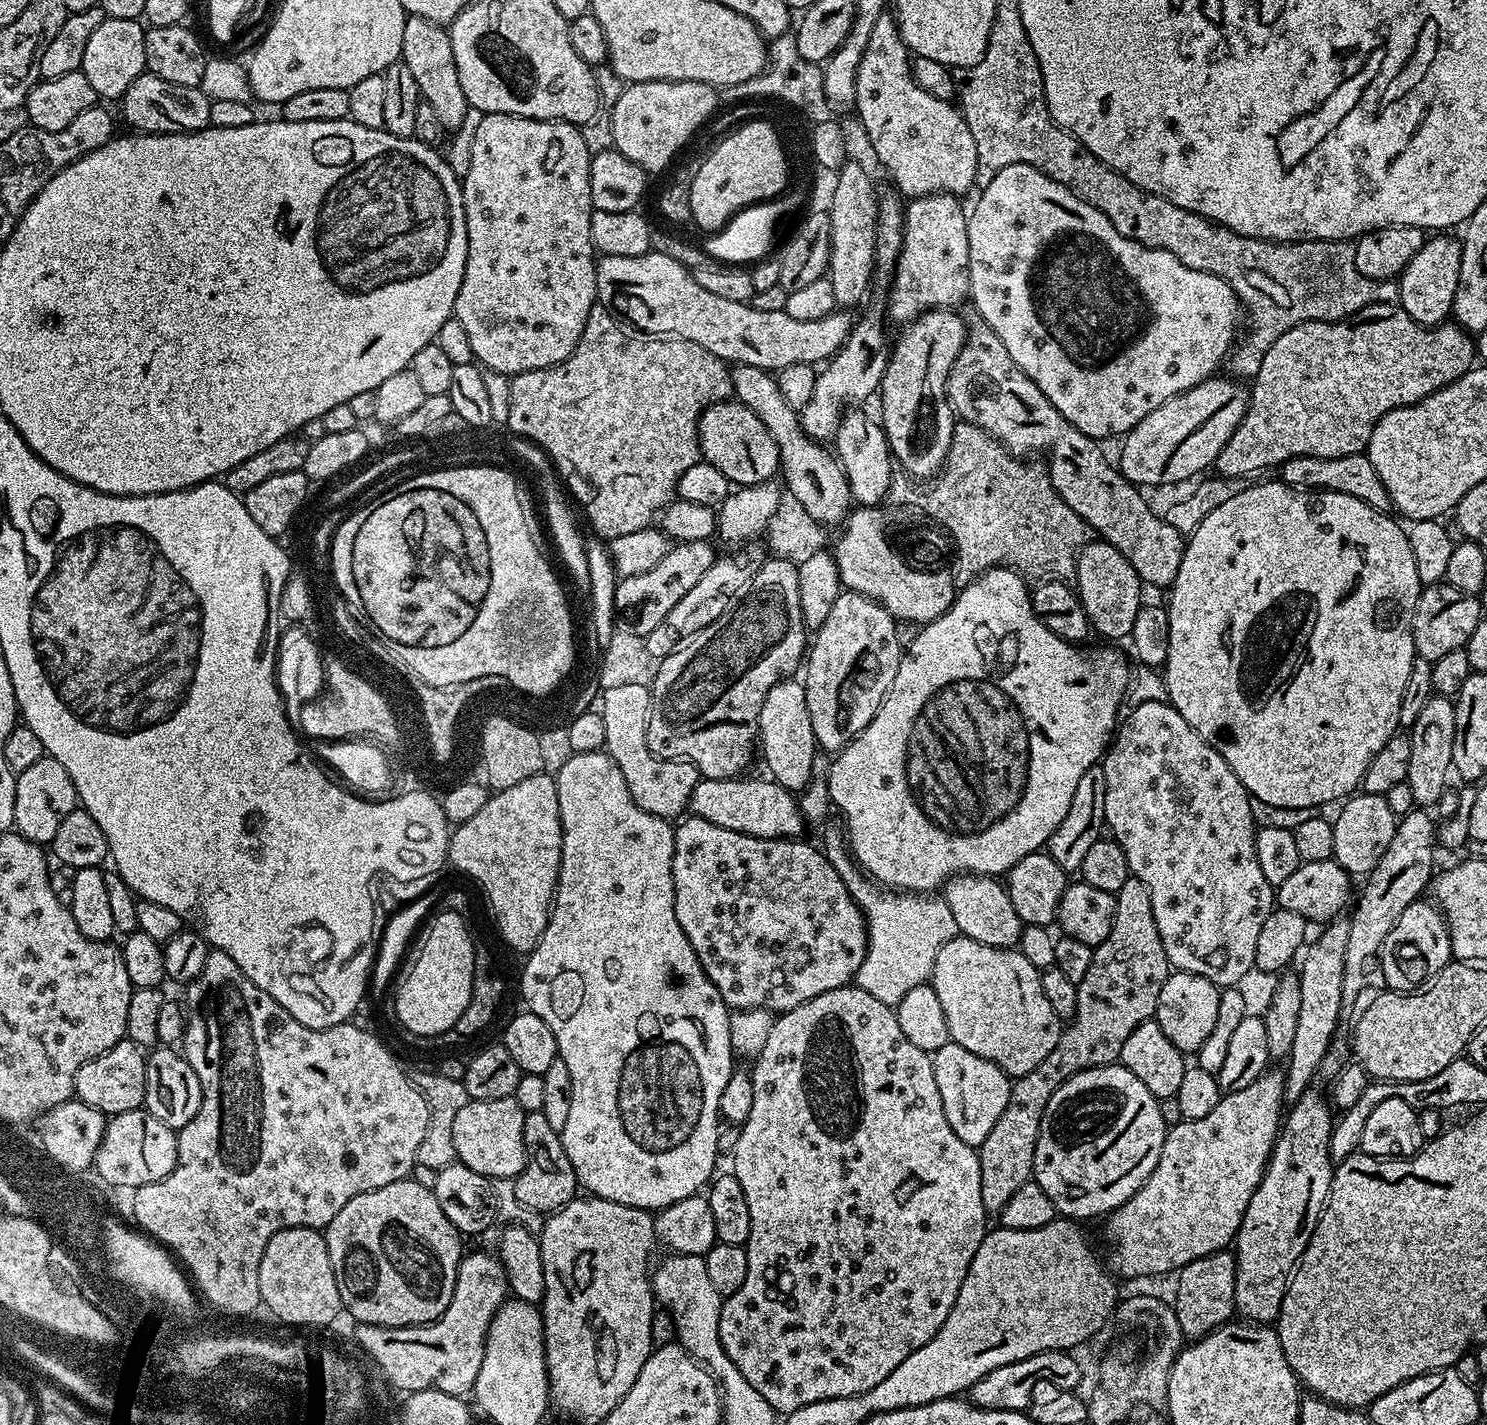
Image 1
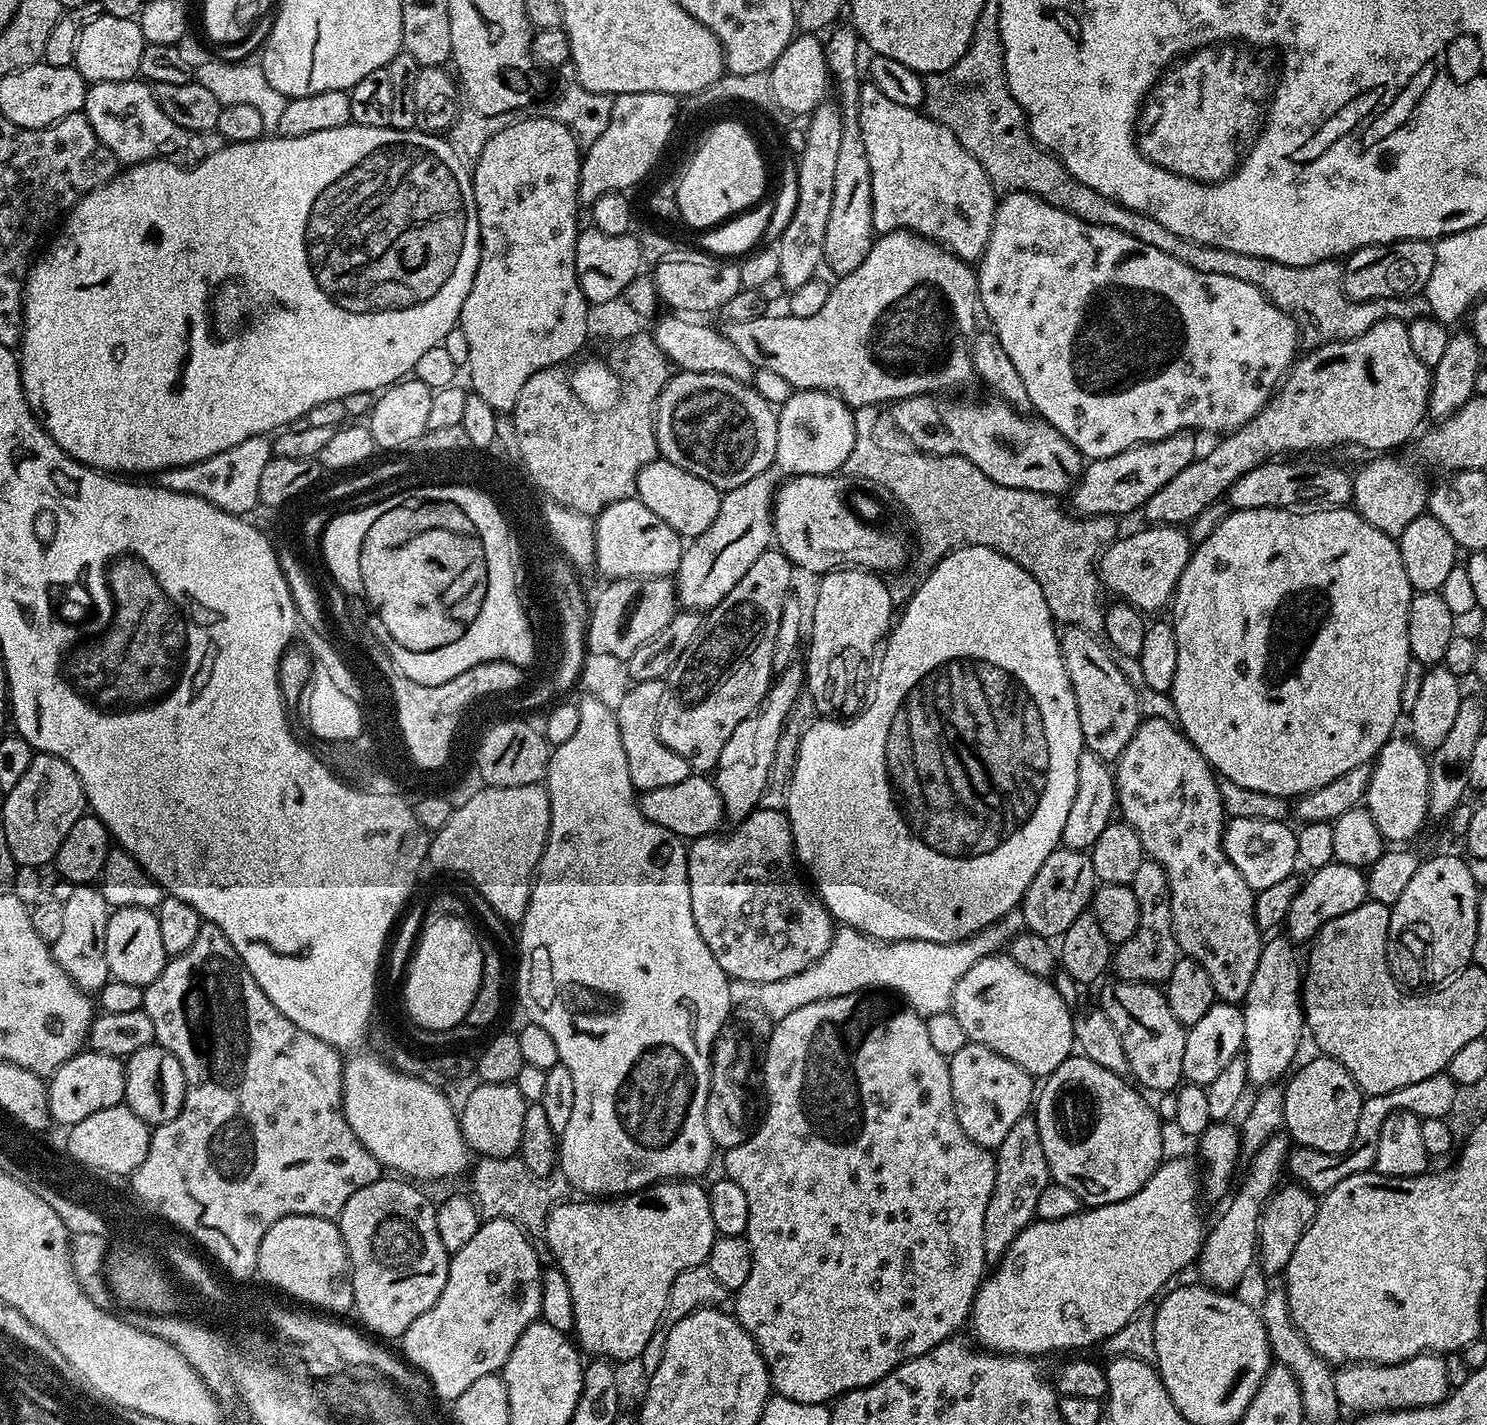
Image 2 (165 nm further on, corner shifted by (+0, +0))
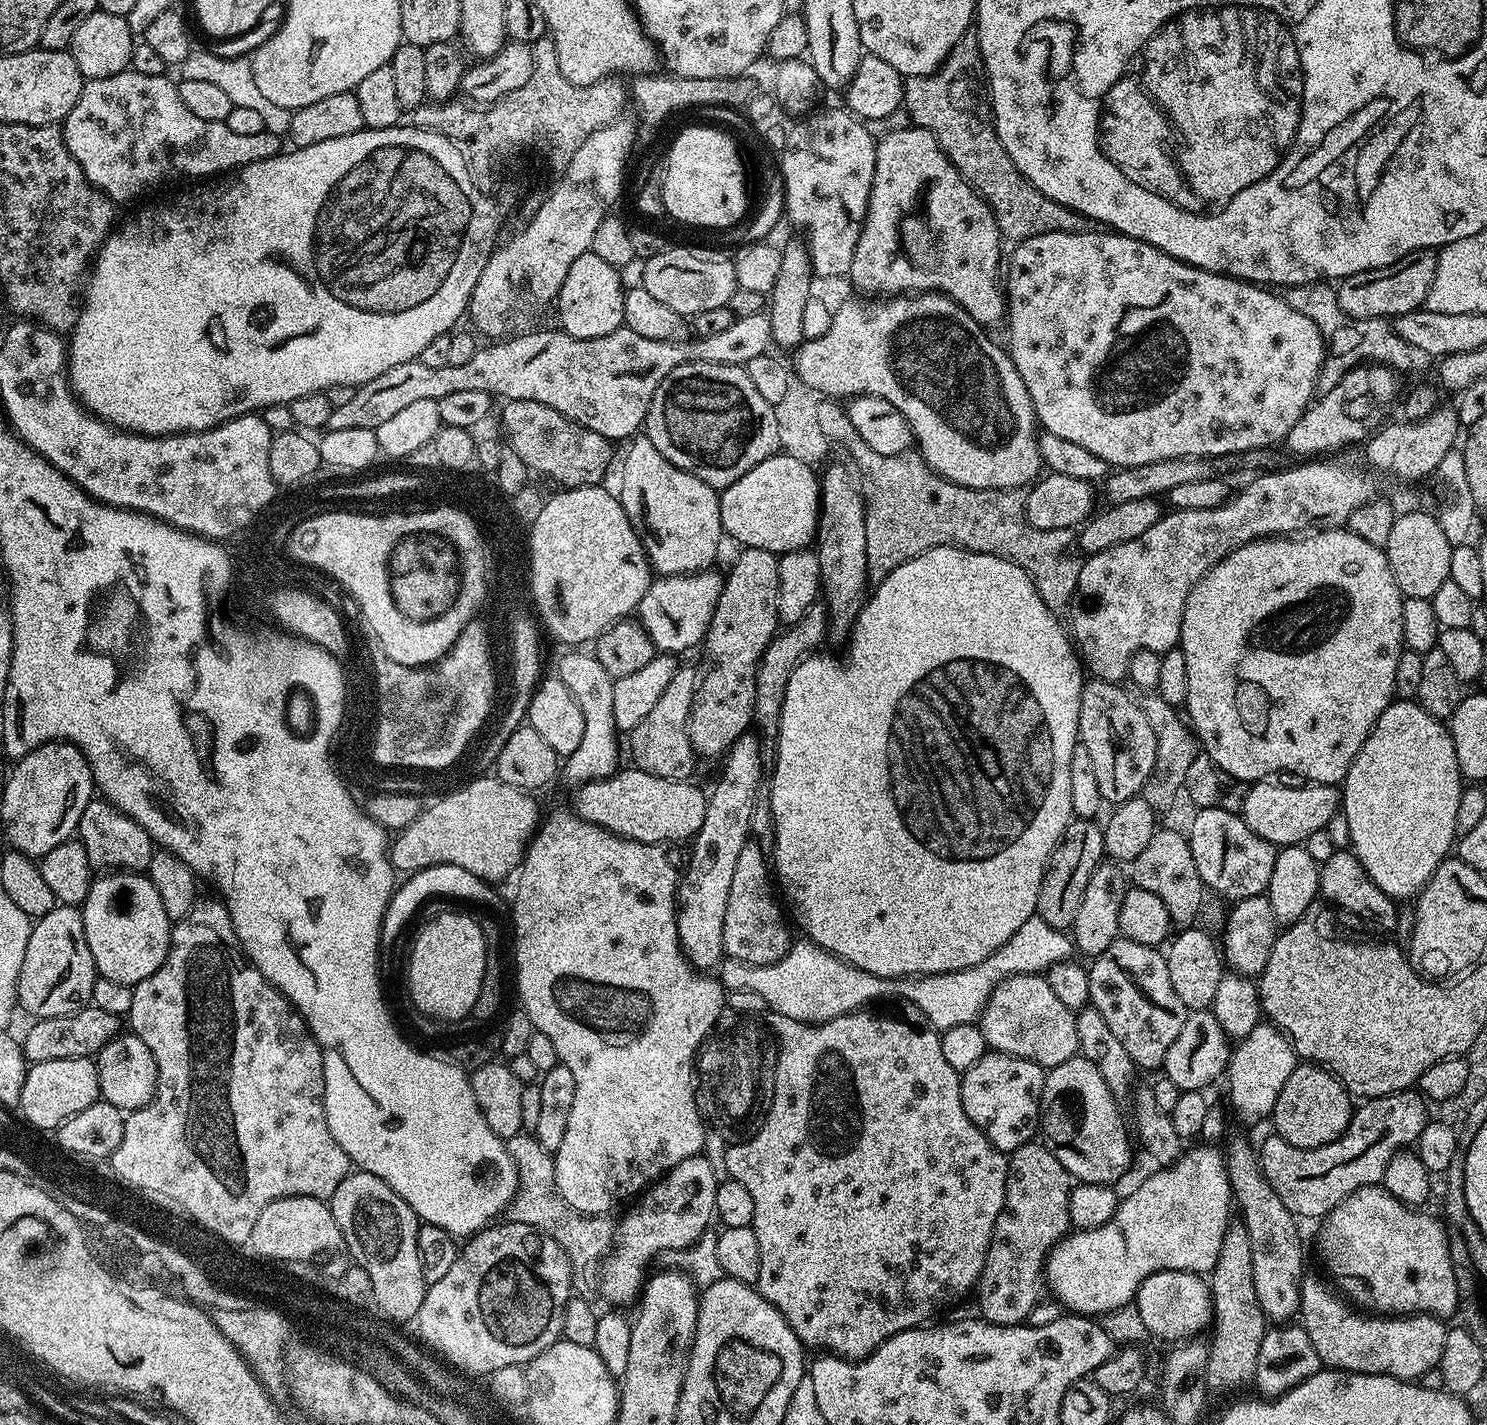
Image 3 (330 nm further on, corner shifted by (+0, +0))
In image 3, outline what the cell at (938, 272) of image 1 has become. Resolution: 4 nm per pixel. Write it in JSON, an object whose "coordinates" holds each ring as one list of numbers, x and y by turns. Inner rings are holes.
{"coordinates":[[926,292,913,295,911,298,896,298,893,304,872,304,869,308,863,308,860,304,844,304,839,309,833,311,830,330,822,338,805,340,799,348,795,349,796,368,794,364,794,376,799,383,805,384,815,392,828,396,844,396,851,398,854,396,877,396,886,398,890,406,894,406,908,420,908,426,912,431,912,438,919,455,925,464,938,473,942,478,946,478,955,484,961,484,967,488,977,488,978,490,1020,490,1031,485,1033,481,1041,475,1042,461,1040,458,1040,442,1036,435,1038,432,1038,421,1036,411,1032,409,1032,399,1014,366,1011,355,1003,347,992,344,992,340,987,336,985,329,976,321,971,320,967,312,960,305,953,303,948,296,939,292],[915,320,932,320,936,327,936,336,916,336,910,337,896,336,907,324,912,324]]}

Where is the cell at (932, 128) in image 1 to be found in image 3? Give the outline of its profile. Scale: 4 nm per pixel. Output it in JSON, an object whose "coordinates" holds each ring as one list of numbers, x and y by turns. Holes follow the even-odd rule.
{"coordinates":[[907,126,900,128,897,132,888,132,884,137,879,137,876,146,876,169,874,170,874,182,872,183,872,193,868,203,868,216,864,219,864,228,860,232,860,241,854,250,852,265,848,271,848,276,856,288,861,288,864,292,896,292,892,294,923,294,926,292,939,292,948,296,953,303,960,305,967,312,971,320,976,321,981,326,996,324,1005,319,1006,316,1006,292,1002,287,1002,260,1000,264,1000,244,1002,237,1000,228,996,224,996,215,977,192,967,184,957,174,956,168,950,163,944,151,940,149,940,144,935,140,925,128]]}

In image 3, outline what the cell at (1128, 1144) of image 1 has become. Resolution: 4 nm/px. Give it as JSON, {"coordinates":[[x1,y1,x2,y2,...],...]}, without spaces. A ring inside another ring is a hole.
{"coordinates":[[1077,1054,1066,1062,1047,1069,1040,1095,1039,1135,1044,1147,1062,1162,1073,1181,1082,1184,1111,1185,1128,1168,1132,1152,1128,1136,1120,1125,1117,1099,1112,1095,1100,1071]]}

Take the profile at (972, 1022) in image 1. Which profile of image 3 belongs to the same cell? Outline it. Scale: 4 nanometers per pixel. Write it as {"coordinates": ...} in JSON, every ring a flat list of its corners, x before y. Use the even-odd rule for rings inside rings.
{"coordinates":[[1043,975,1011,976,990,994,978,1021,989,1049,1029,1060,1047,1070,1077,1055,1076,1013,1062,1006]]}

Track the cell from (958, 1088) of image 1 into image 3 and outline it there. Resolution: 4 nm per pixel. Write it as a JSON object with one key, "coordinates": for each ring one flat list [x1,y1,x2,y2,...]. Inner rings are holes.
{"coordinates":[[985,1052,970,1070,966,1070,960,1078,962,1106,966,1110,966,1118,982,1130,982,1134,999,1152,1010,1154,1018,1150,1018,1146,1029,1143,1037,1135,1040,1126,1040,1095,1044,1089,1046,1072,1040,1065,1023,1060,1017,1056,1007,1056,1005,1052]]}

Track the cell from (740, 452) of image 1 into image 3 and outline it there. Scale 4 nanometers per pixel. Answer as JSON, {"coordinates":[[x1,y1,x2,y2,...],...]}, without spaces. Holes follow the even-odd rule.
{"coordinates":[[679,364,674,371,666,374,666,378,662,378,658,390,654,390,644,428,646,439,671,464,694,474,694,478,702,478,702,482,717,490,738,482,742,474,773,456,780,448,776,409,762,398,762,394,758,394,758,390,754,390,754,382,750,382,747,371,739,364]]}

